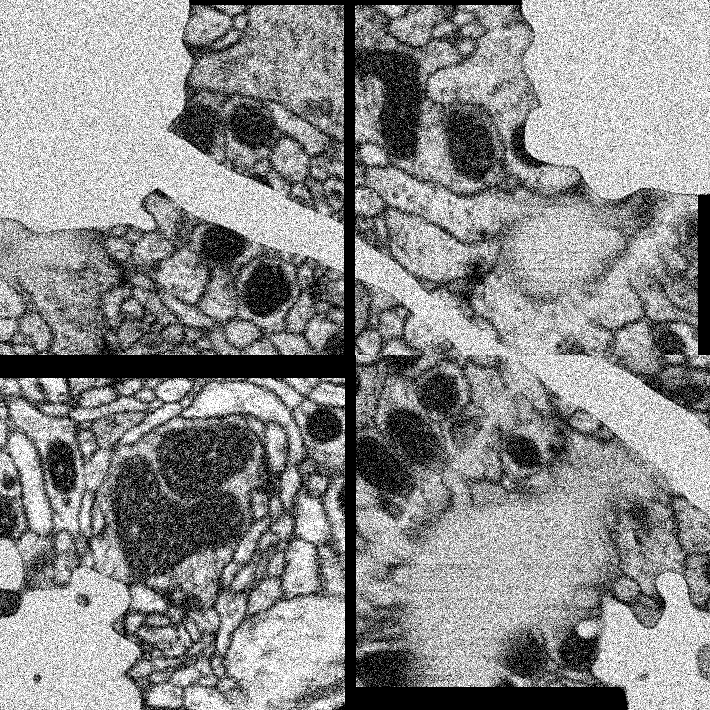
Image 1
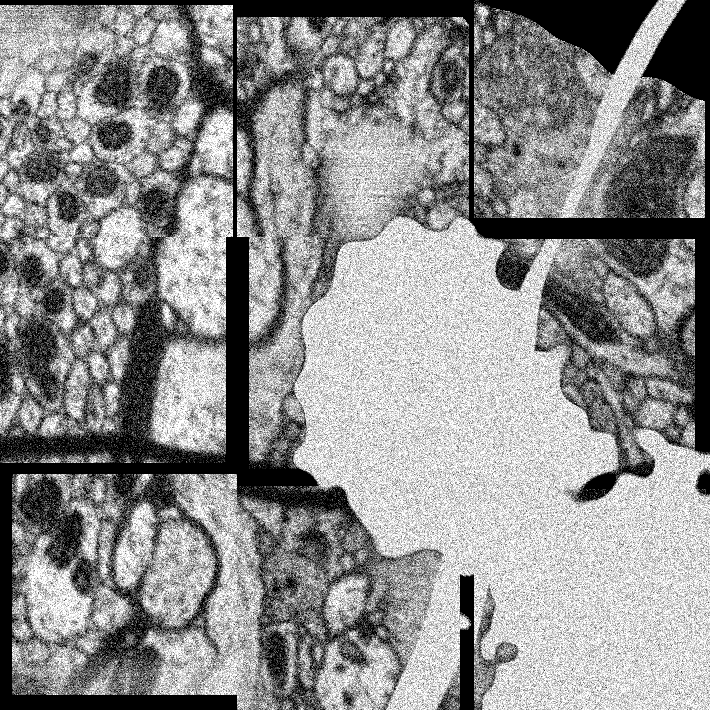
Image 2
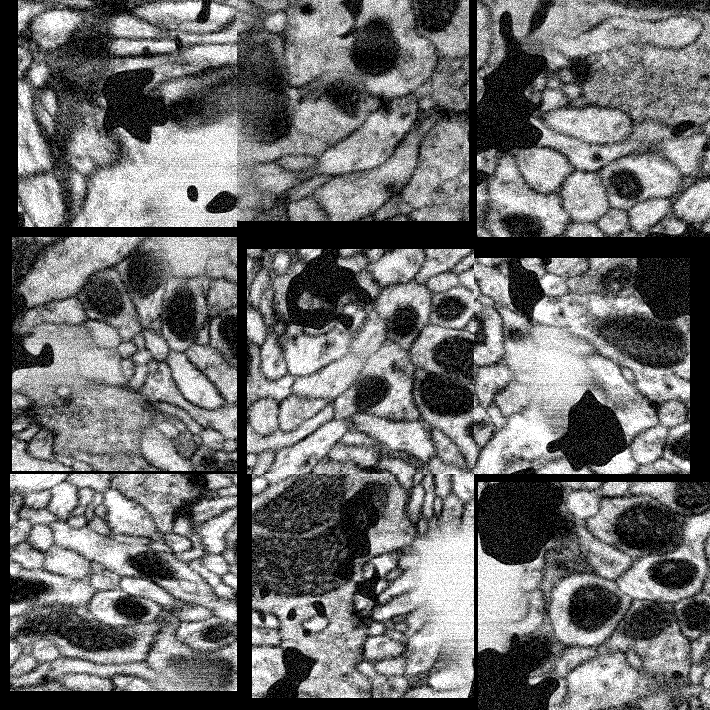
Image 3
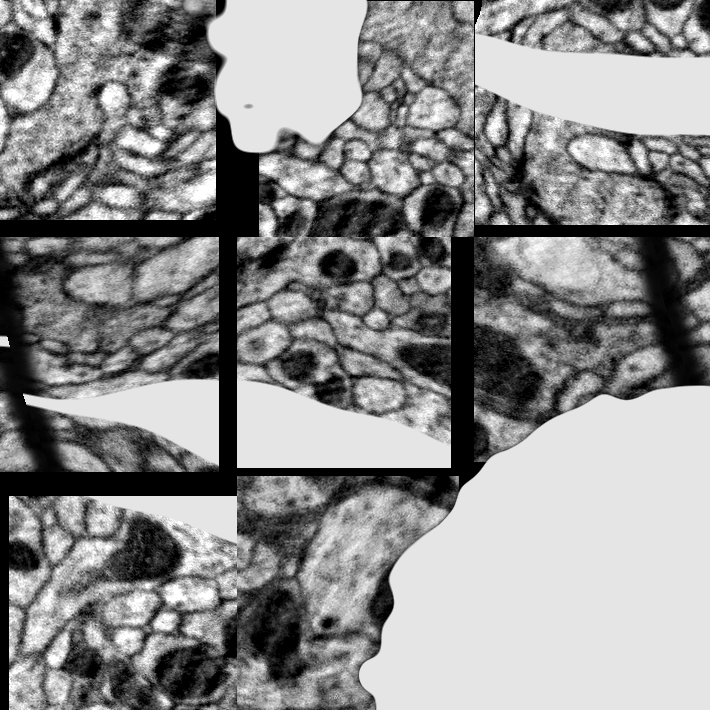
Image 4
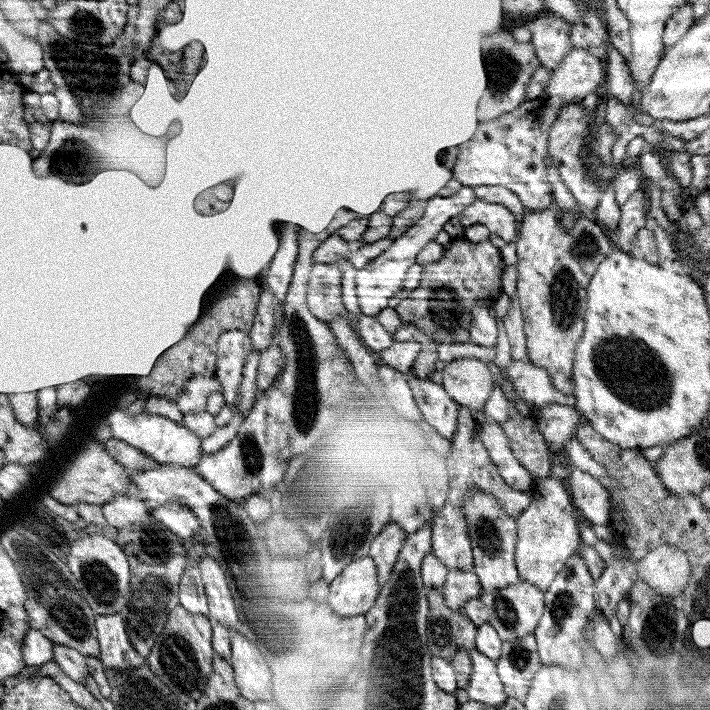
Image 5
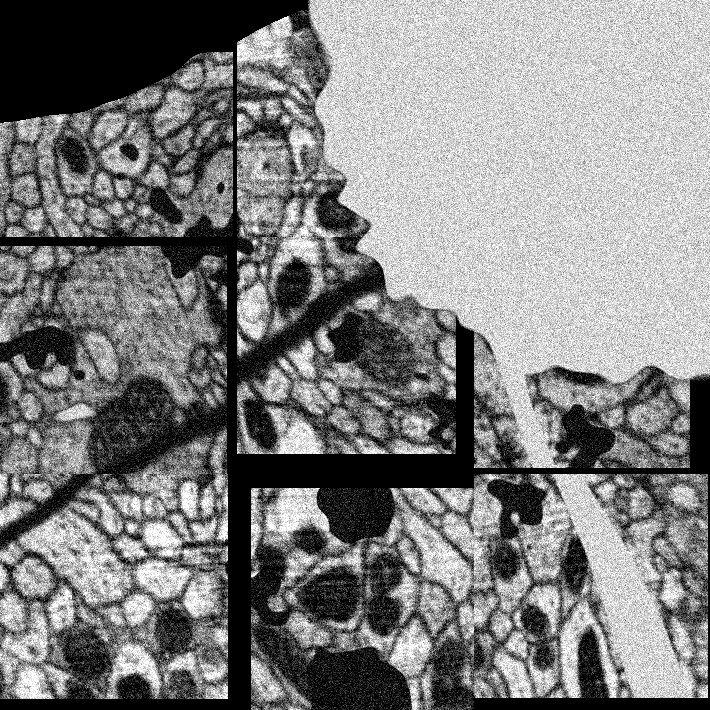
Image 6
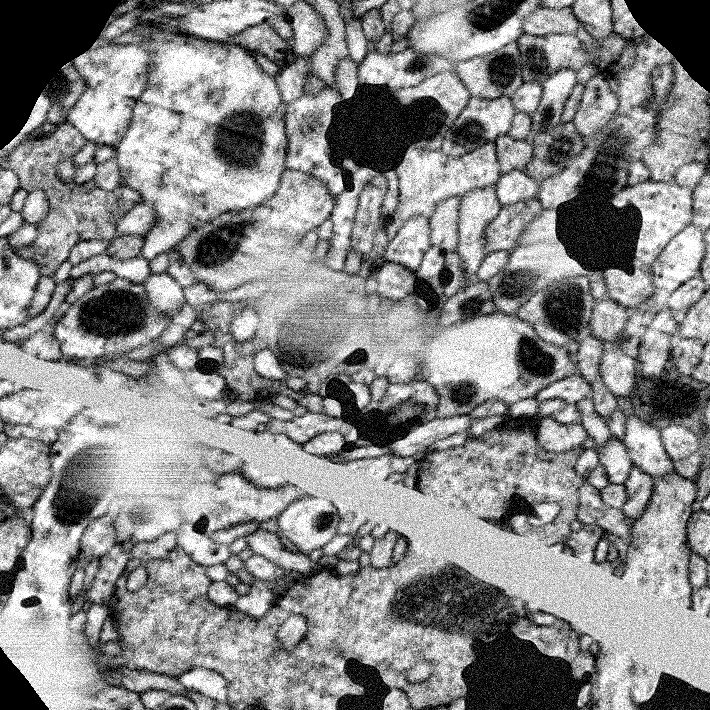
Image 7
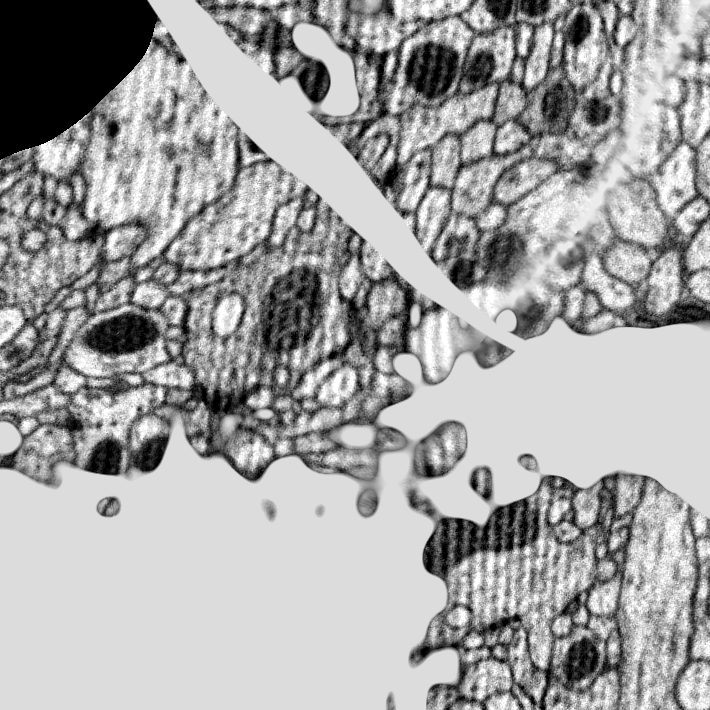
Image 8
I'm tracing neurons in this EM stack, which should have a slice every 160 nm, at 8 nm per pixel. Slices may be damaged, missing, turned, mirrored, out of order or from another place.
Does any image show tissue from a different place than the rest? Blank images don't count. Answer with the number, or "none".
2

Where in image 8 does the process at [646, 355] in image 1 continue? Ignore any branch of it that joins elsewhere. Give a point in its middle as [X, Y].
[511, 101]

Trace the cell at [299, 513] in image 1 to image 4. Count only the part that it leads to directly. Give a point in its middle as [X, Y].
[78, 458]

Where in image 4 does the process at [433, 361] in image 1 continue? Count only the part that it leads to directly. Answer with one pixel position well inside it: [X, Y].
[202, 369]

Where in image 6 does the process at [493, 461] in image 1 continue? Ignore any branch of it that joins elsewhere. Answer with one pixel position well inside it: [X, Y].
[309, 635]

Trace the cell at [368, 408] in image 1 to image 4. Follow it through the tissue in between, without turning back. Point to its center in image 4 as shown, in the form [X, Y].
[121, 453]

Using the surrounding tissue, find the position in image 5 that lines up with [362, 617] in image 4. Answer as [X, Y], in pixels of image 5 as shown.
[604, 331]

